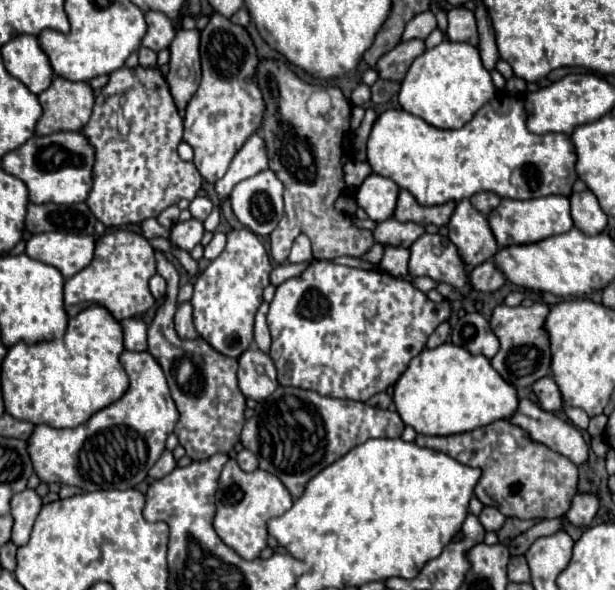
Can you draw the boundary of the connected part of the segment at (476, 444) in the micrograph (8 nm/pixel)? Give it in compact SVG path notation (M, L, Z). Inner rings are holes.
M507 420L491 422L483 428L475 428L471 432L453 434L453 436L425 436L419 434L415 438L417 446L439 450L457 462L473 468L481 468L483 476L475 486L475 496L485 506L499 508L505 516L515 516L521 520L533 520L533 518L561 518L567 514L571 500L577 492L577 466L563 458L563 454L533 442L527 432L513 426ZM509 432L515 436L519 448L505 456L497 450L497 438L499 434Z

